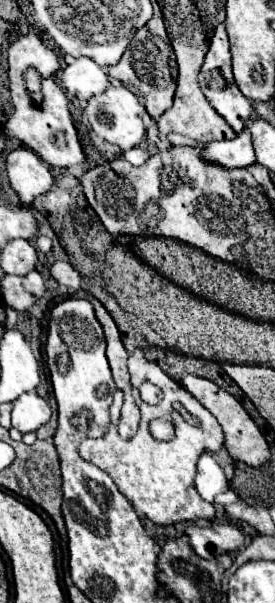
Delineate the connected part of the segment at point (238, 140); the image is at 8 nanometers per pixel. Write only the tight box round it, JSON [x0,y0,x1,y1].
[201,128,255,168]

